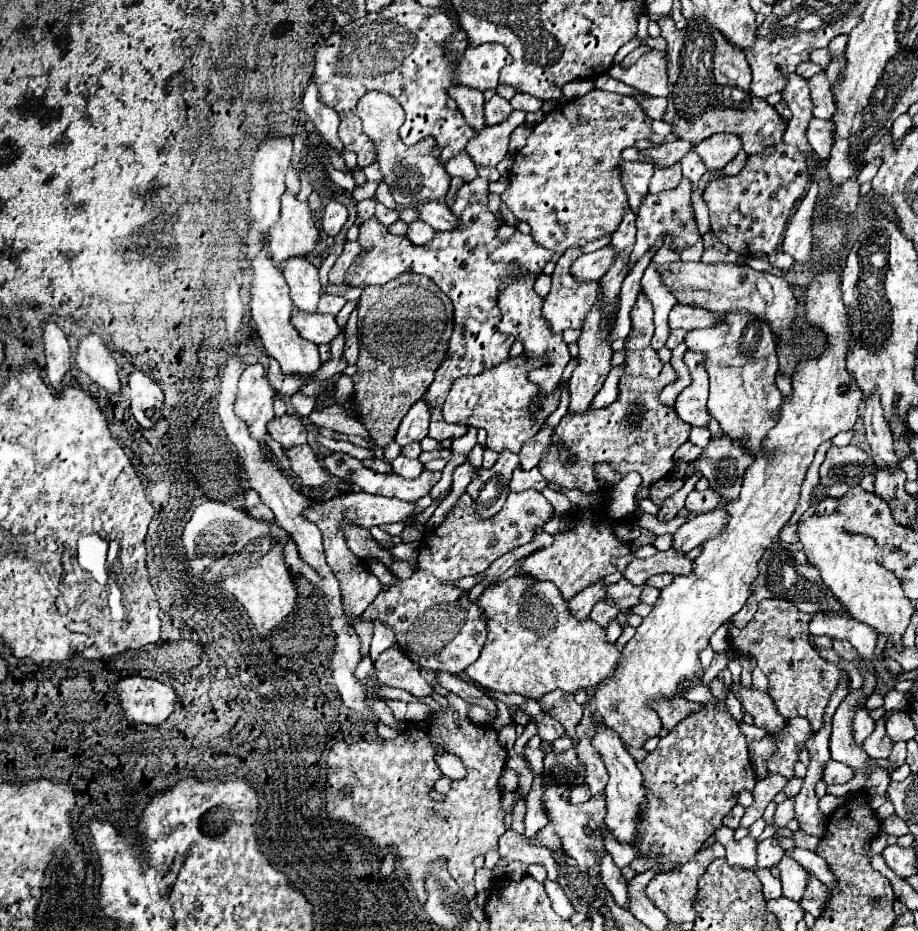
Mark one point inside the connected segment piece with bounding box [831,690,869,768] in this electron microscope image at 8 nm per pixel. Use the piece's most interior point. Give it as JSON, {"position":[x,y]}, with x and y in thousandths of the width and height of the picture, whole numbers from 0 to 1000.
{"position":[918,805]}

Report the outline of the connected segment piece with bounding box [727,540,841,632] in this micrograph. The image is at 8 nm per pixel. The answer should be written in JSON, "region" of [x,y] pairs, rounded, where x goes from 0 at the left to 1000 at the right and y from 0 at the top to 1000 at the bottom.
{"region":[[[844,580],[842,586],[838,591],[833,591],[833,595],[829,599],[827,619],[820,623],[820,629],[818,629],[818,640],[814,642],[812,651],[796,664],[792,679],[796,679],[796,675],[809,675],[825,657],[825,649],[833,642],[851,642],[851,644],[864,647],[873,657],[879,657],[879,660],[886,660],[886,655],[903,655],[903,651],[907,651],[907,655],[916,655],[916,651],[912,651],[912,644],[907,642],[907,638],[903,638],[903,634],[899,634],[899,629],[894,629],[894,621],[892,621],[890,612],[886,612],[886,608],[873,608],[873,606],[864,604],[862,593],[855,591],[849,584],[849,580]]]}

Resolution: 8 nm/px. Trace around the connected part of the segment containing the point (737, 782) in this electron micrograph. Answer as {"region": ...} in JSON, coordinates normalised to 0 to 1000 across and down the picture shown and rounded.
{"region":[[[779,728],[772,733],[772,741],[781,754],[770,754],[764,758],[761,765],[751,767],[744,771],[724,793],[718,795],[716,803],[705,810],[703,816],[694,818],[700,838],[703,838],[703,849],[705,849],[705,866],[703,874],[698,874],[694,883],[694,902],[690,909],[705,922],[716,922],[720,919],[720,926],[716,926],[714,934],[716,937],[731,937],[746,926],[751,926],[766,909],[766,904],[781,892],[785,889],[785,881],[794,870],[803,864],[805,851],[807,849],[820,849],[825,834],[820,827],[820,821],[816,816],[816,806],[812,791],[807,788],[803,776],[794,767],[790,758],[790,750],[794,745],[794,739],[788,735],[788,730]]]}

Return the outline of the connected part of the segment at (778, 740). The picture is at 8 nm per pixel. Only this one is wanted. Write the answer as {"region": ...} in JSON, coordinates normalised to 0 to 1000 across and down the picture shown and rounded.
{"region":[[[873,769],[859,771],[853,784],[842,788],[846,808],[836,816],[836,827],[853,831],[857,838],[864,836],[864,823],[868,818],[868,801],[877,799],[881,788],[886,788],[881,776]]]}

